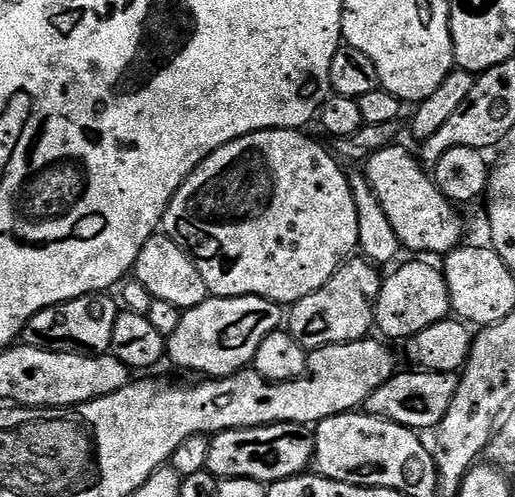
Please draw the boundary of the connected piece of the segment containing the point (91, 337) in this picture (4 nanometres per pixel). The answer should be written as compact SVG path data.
M88 293L79 299L64 301L61 305L52 305L36 313L25 324L20 340L26 345L55 351L56 353L91 353L100 355L113 348L115 321L119 312L119 301L116 296L104 293Z

